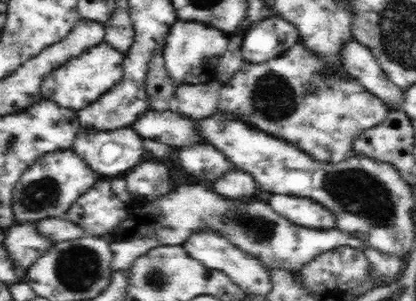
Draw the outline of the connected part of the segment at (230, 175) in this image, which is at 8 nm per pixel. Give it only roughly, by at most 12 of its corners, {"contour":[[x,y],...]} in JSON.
{"contour":[[228,170],[209,186],[228,199],[264,195],[249,173]]}

